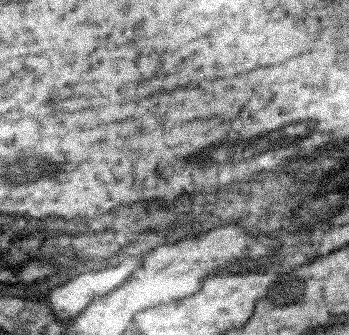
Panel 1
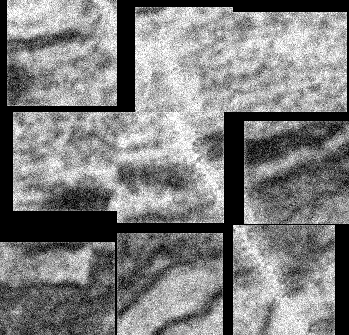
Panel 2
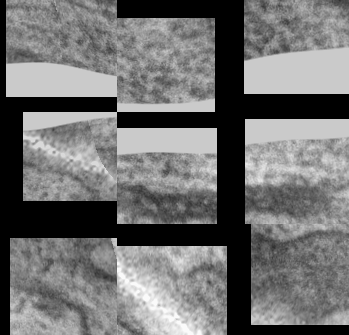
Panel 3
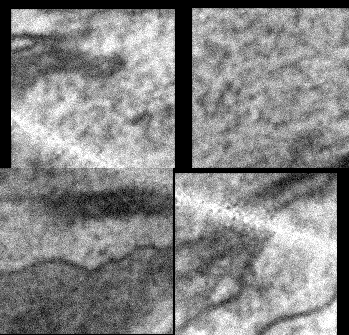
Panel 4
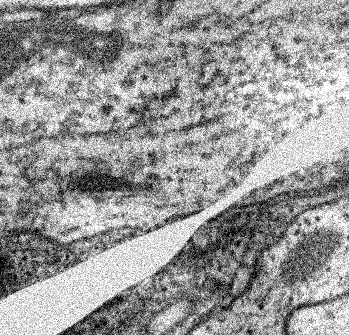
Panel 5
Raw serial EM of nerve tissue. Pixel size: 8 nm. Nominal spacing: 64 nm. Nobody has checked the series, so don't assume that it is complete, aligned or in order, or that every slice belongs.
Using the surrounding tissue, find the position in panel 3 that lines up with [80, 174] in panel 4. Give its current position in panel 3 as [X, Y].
[275, 167]

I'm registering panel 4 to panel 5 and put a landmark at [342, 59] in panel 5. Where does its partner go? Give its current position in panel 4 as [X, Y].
[329, 88]

